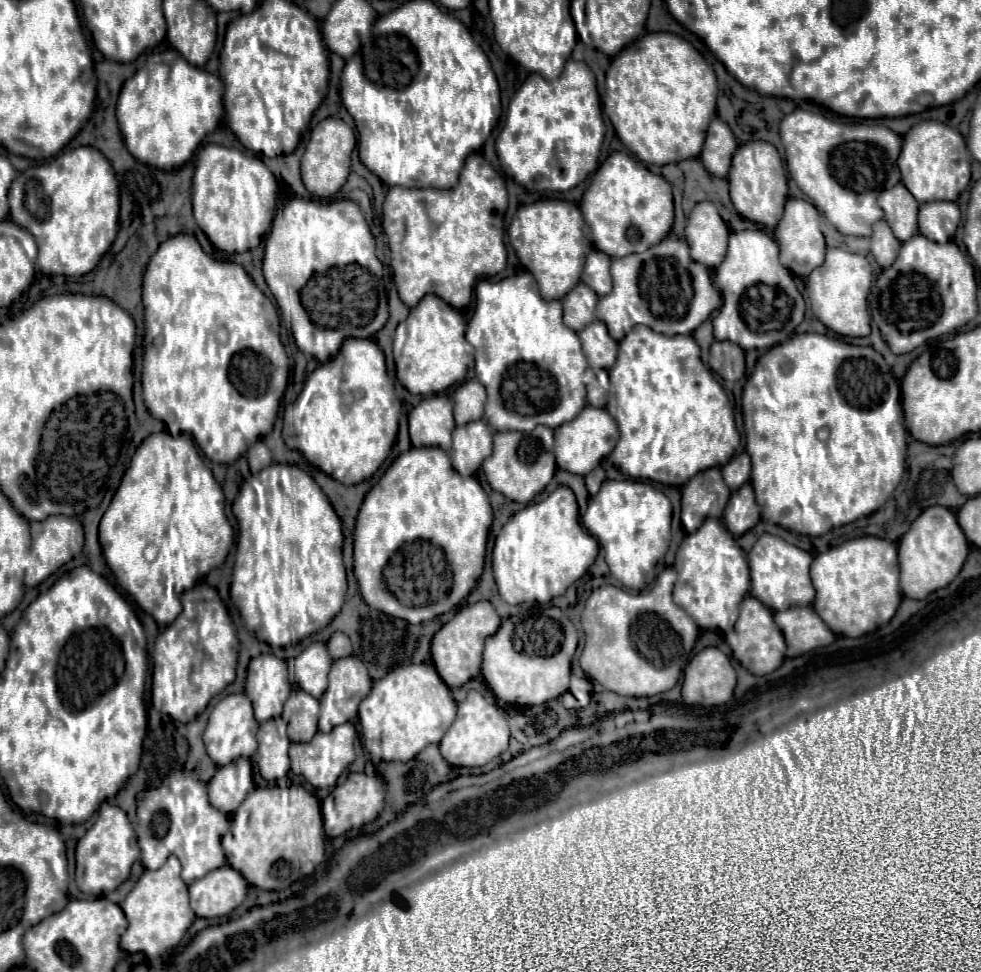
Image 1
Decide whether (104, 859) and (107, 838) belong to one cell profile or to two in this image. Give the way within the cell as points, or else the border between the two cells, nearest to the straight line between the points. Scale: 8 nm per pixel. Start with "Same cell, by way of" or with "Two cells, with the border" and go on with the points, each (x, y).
Same cell, by way of (103, 849)

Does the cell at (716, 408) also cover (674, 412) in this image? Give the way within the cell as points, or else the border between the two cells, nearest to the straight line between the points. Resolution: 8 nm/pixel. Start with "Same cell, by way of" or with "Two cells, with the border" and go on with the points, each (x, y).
Same cell, by way of (697, 404)

